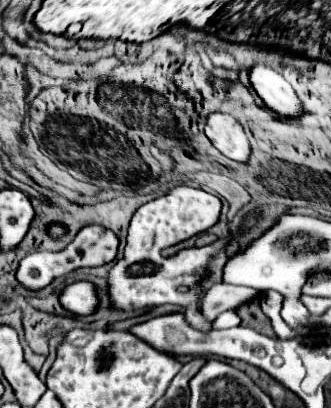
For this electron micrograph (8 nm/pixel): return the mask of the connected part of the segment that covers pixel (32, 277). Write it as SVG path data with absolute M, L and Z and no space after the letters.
M84 226L76 238L60 252L32 252L28 254L20 266L18 266L18 274L16 278L30 290L40 290L44 286L48 286L54 278L64 276L76 268L92 268L92 266L104 266L116 260L116 252L118 252L118 236L112 230L106 230L104 226Z

